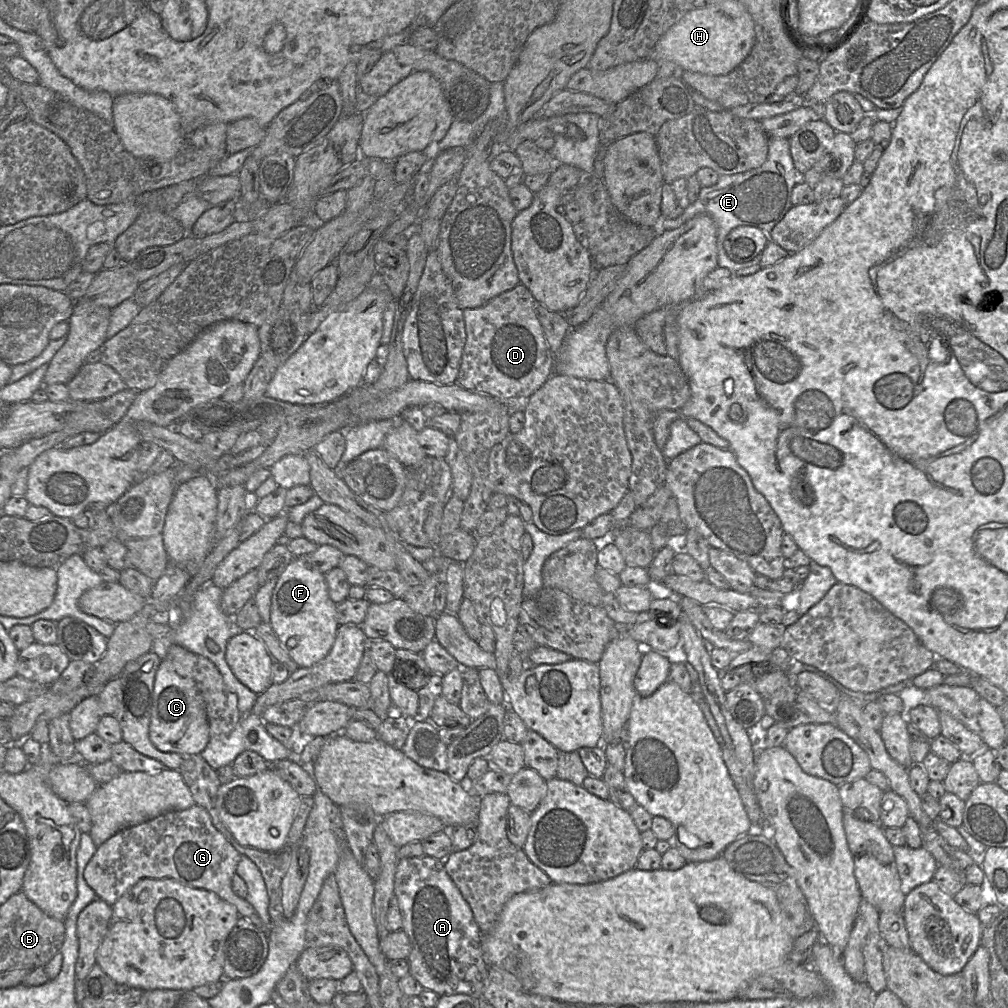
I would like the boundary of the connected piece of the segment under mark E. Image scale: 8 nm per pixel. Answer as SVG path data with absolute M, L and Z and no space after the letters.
M770 138L768 156L763 165L743 173L720 175L715 185L701 188L698 199L687 205L680 217L675 219L662 217L653 228L656 235L661 235L664 231L680 227L699 214L708 214L717 226L718 266L727 268L735 274L740 269L760 264L762 257L756 256L752 261L745 263L732 261L724 249L724 240L727 235L739 226L752 226L771 232L792 208L792 190L799 181L800 175L793 163L789 139Z

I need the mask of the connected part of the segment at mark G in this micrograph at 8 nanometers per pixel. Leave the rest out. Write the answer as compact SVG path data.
M194 804L186 810L166 812L118 831L97 847L84 870L84 879L97 898L110 906L143 878L173 879L192 888L212 891L234 905L240 916L268 933L254 907L232 889L232 878L241 858L242 855L215 828L208 812Z

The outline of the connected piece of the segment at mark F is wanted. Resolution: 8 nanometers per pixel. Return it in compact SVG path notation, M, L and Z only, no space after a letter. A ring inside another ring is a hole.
M295 557L277 578L271 599L270 625L299 667L315 665L331 650L339 627L336 603L329 597L324 573L308 567L304 557Z

